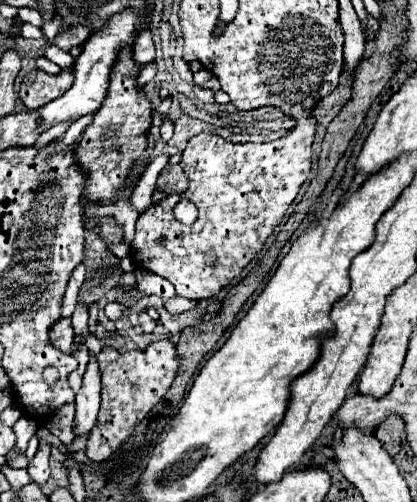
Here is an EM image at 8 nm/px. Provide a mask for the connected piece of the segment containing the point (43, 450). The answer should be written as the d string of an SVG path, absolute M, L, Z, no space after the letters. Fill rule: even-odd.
M41 441L39 443L39 451L29 461L27 471L29 471L29 475L33 477L33 481L37 485L43 485L43 481L47 481L49 475L51 475L51 471L49 471L49 455L51 455L51 443Z

